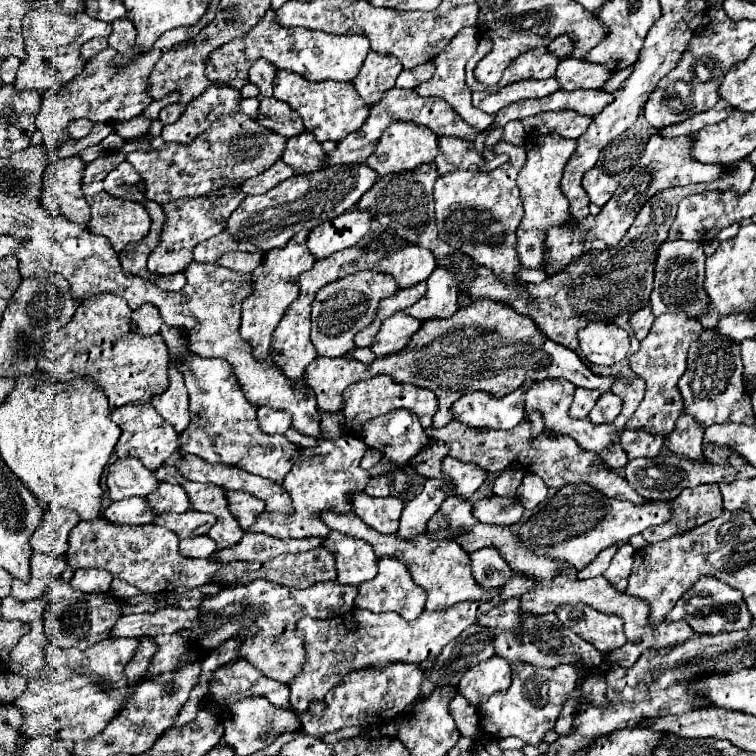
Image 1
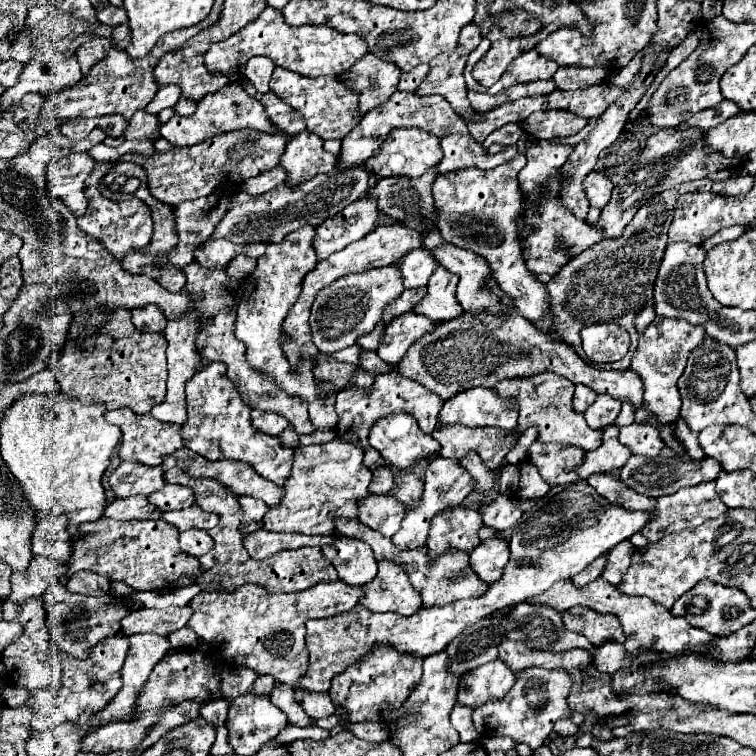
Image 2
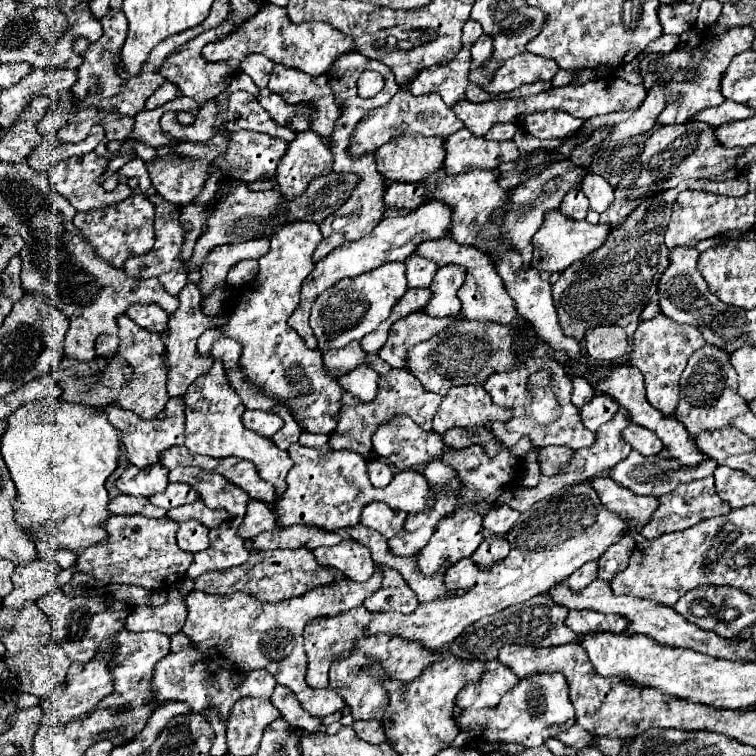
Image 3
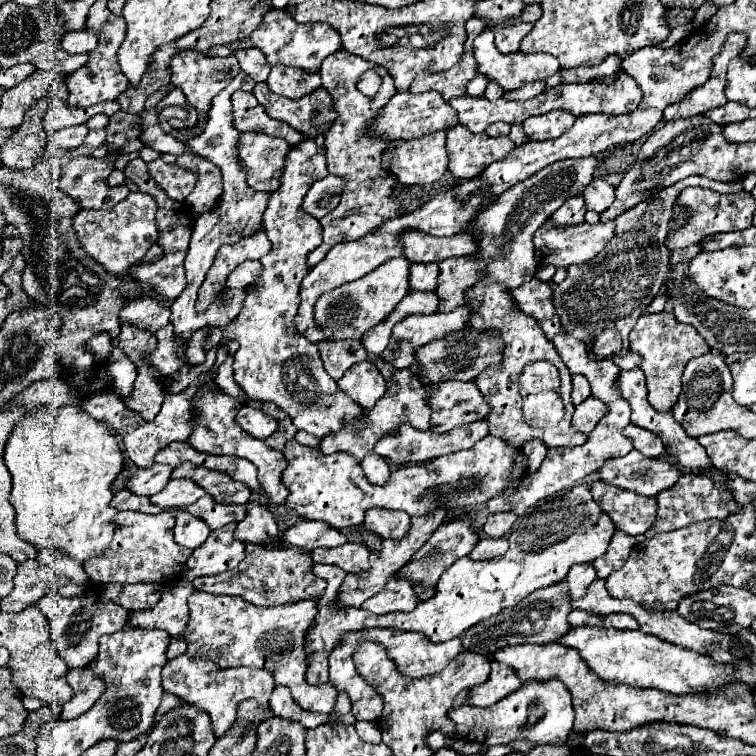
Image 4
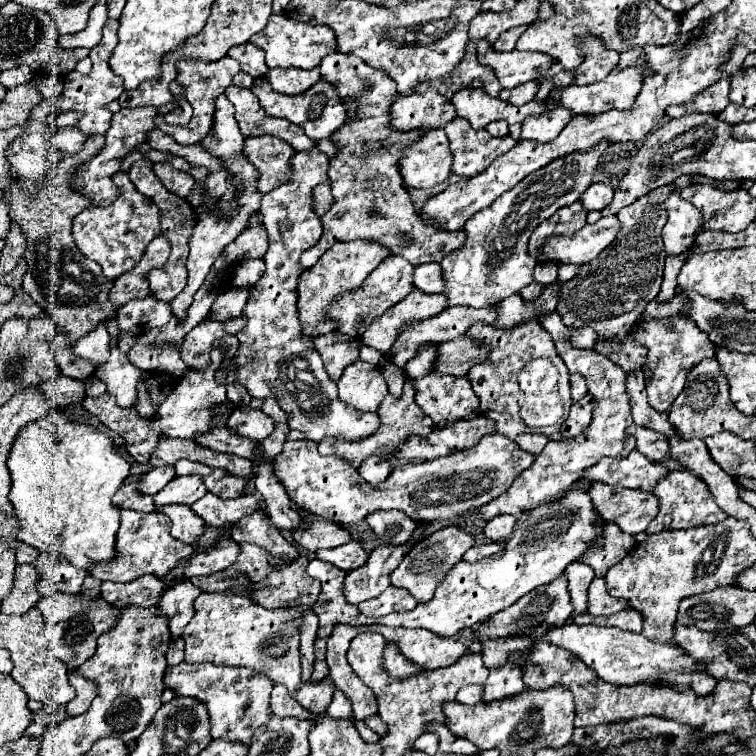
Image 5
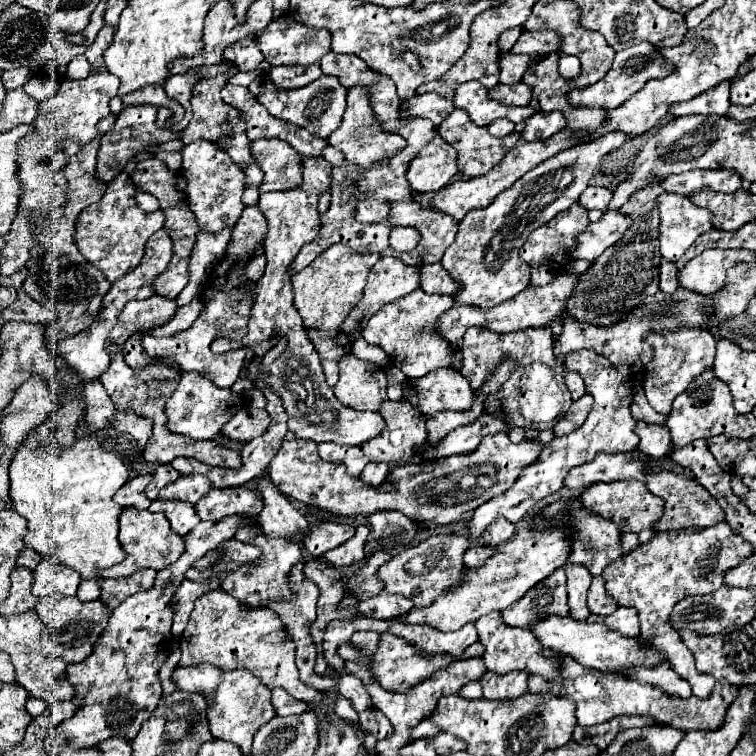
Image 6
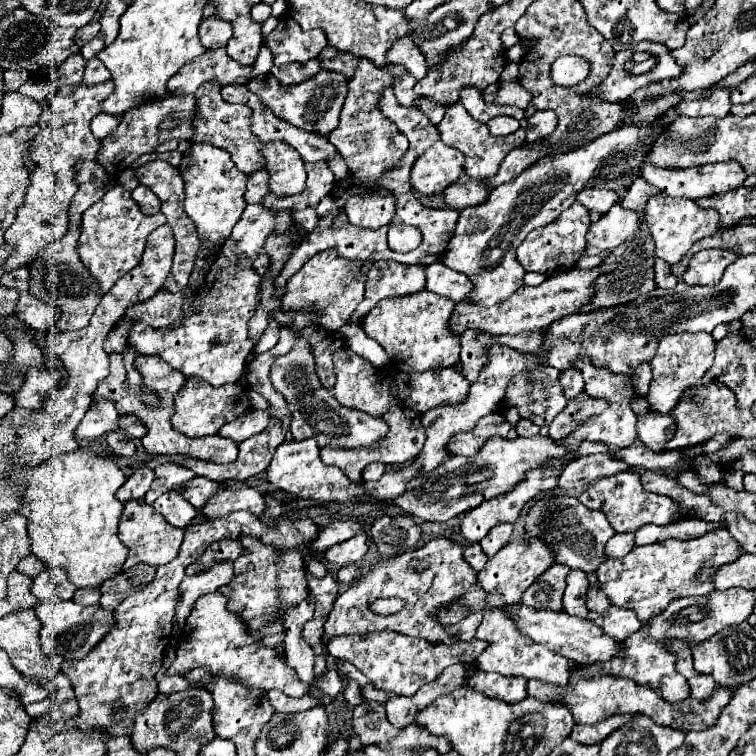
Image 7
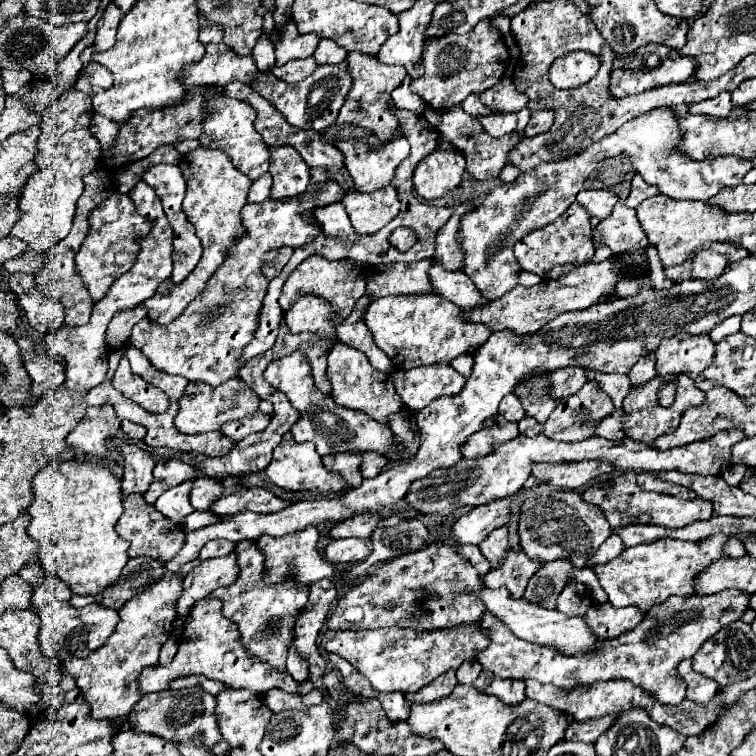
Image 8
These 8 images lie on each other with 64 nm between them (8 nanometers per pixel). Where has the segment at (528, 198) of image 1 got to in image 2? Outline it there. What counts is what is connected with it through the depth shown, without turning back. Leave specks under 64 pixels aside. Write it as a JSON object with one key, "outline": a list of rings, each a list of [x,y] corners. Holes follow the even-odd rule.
{"outline":[[[536,140],[532,142],[532,146],[526,152],[526,166],[518,172],[518,182],[524,194],[534,196],[536,188],[550,178],[552,174],[560,172],[562,164],[566,162],[566,158],[570,156],[572,146],[564,146],[564,144],[552,144],[546,140]],[[552,198],[544,202],[538,210],[528,210],[526,222],[534,226],[534,234],[526,238],[524,246],[524,256],[526,256],[526,266],[538,274],[538,272],[558,272],[562,266],[568,264],[568,260],[576,258],[580,252],[592,248],[598,244],[604,236],[602,228],[590,226],[586,220],[578,220],[572,216],[570,210],[566,210],[558,198]]]}

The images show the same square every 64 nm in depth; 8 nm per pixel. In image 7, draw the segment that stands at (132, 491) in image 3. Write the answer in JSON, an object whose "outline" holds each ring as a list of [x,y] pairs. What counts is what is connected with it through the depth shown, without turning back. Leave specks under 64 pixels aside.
{"outline":[[[166,462],[166,464],[160,464],[156,470],[154,470],[154,482],[152,482],[152,488],[146,492],[144,496],[144,502],[146,504],[152,504],[158,496],[162,496],[164,492],[170,492],[170,490],[176,490],[180,486],[186,486],[190,484],[190,480],[196,476],[190,468],[186,466],[180,466],[180,464],[174,464],[174,462]]]}

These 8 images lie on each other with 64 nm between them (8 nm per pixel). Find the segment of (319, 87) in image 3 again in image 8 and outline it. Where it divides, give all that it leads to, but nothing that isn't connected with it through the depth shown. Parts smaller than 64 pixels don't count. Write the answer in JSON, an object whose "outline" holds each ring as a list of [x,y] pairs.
{"outline":[[[312,56],[310,58],[306,58],[306,60],[290,60],[290,64],[284,64],[284,66],[274,66],[272,68],[272,74],[276,76],[276,78],[280,78],[280,80],[284,80],[286,84],[298,84],[300,80],[304,80],[306,76],[310,76],[312,72],[314,72],[314,68],[316,68],[318,64],[312,60]]]}

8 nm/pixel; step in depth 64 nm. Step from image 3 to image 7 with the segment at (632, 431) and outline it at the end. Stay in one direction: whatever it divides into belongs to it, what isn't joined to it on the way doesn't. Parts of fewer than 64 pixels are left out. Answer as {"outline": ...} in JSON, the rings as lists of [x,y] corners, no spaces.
{"outline":[[[634,396],[630,402],[630,408],[638,416],[636,432],[644,446],[648,446],[654,452],[662,452],[668,436],[674,434],[676,422],[672,412],[656,412],[646,396]]]}

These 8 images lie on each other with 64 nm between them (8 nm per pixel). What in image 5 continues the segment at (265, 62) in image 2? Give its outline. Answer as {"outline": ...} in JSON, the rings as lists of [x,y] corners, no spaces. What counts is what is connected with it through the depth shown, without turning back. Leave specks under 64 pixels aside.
{"outline":[[[238,44],[234,48],[230,48],[228,52],[230,58],[238,60],[242,70],[254,78],[260,78],[268,72],[266,64],[264,64],[264,56],[262,56],[262,50],[256,48],[254,44]]]}

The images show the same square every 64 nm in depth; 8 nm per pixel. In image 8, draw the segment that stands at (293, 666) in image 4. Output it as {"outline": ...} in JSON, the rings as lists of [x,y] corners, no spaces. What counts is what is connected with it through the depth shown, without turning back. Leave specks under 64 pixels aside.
{"outline":[[[216,598],[198,600],[198,604],[192,608],[192,612],[188,614],[188,618],[184,622],[186,632],[178,644],[178,652],[176,652],[174,660],[168,666],[156,664],[156,666],[144,668],[142,674],[138,676],[142,694],[164,690],[164,688],[168,688],[168,684],[172,680],[184,678],[190,674],[202,674],[210,680],[218,680],[218,682],[226,684],[228,688],[244,688],[244,690],[250,690],[256,694],[264,694],[270,688],[282,688],[290,694],[298,692],[298,684],[292,680],[290,674],[274,672],[268,664],[262,664],[260,660],[254,660],[254,656],[250,658],[250,654],[244,652],[236,624],[232,620],[224,618],[220,608],[222,608],[222,602]]]}

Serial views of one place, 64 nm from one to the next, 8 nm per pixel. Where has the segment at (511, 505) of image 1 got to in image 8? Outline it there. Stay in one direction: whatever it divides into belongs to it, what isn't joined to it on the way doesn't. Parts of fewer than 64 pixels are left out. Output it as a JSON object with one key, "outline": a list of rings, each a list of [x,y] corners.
{"outline":[[[502,526],[498,530],[494,530],[482,544],[480,544],[480,552],[488,558],[492,568],[498,568],[502,564],[502,560],[508,554],[508,528]]]}

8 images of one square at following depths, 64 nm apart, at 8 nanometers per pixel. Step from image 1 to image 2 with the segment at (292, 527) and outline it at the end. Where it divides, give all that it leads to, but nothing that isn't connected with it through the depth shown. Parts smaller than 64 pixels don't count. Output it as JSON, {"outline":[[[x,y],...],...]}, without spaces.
{"outline":[[[332,440],[322,446],[298,446],[294,448],[294,466],[284,486],[282,502],[266,512],[266,530],[274,532],[302,532],[302,534],[334,534],[338,518],[356,518],[358,502],[372,496],[368,490],[370,472],[362,462],[362,450],[352,444],[342,444],[342,440]]]}

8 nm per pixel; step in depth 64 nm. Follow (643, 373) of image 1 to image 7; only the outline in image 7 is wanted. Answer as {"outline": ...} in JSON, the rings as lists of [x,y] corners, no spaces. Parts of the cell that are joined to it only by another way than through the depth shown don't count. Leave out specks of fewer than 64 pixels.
{"outline":[[[684,332],[684,334],[662,336],[658,352],[650,362],[652,382],[648,390],[650,404],[654,404],[658,412],[672,412],[682,396],[682,388],[686,388],[686,384],[698,384],[698,380],[714,362],[714,346],[716,342],[712,334],[706,334],[706,332],[696,332],[696,334]]]}

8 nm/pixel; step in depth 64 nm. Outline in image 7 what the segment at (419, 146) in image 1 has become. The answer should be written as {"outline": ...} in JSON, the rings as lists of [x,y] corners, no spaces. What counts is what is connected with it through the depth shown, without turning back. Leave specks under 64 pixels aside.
{"outline":[[[438,142],[434,144],[434,148],[428,148],[428,152],[424,152],[416,160],[410,182],[420,194],[432,196],[456,184],[462,170],[464,170],[462,152],[458,152],[452,146],[446,146],[444,142]]]}

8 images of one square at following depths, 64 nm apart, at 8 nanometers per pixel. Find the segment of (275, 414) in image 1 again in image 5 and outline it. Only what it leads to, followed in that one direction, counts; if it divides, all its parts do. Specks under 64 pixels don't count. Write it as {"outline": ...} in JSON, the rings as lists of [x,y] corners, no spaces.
{"outline":[[[242,406],[236,408],[226,424],[234,434],[250,438],[250,440],[262,440],[266,436],[270,436],[270,432],[274,430],[274,422],[270,416],[266,416],[262,410],[254,410],[250,406]]]}

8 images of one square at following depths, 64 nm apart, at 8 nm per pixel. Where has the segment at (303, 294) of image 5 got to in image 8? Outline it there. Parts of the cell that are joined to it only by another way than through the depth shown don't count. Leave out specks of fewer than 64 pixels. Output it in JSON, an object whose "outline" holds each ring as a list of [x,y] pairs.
{"outline":[[[310,256],[304,262],[298,264],[298,268],[288,276],[282,294],[280,294],[280,306],[290,308],[290,304],[302,296],[302,294],[316,294],[322,296],[324,300],[328,300],[334,308],[334,312],[338,314],[338,322],[342,322],[348,314],[350,308],[354,308],[358,296],[364,294],[366,290],[366,270],[368,266],[358,264],[354,260],[324,260],[322,256]]]}

